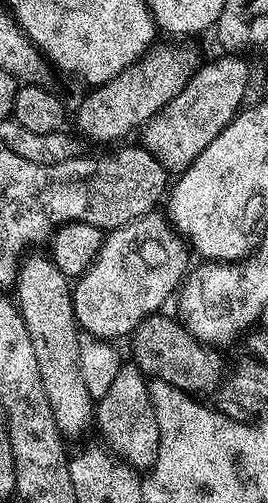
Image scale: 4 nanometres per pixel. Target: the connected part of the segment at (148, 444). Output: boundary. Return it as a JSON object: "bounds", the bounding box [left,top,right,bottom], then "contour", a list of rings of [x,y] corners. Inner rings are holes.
{"bounds":[95,362,161,470],"contour":[[[134,362],[119,365],[113,386],[95,405],[95,424],[103,432],[106,443],[116,456],[127,461],[136,470],[149,470],[155,465],[161,442],[157,426],[157,410],[151,397],[151,384]]]}

